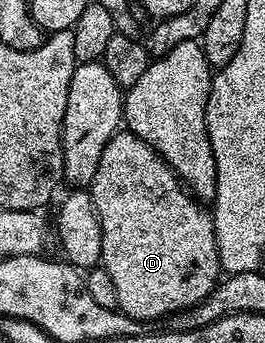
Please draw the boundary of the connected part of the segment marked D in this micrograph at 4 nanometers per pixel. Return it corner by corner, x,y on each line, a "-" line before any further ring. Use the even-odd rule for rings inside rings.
126,129
116,131
115,136
105,145
105,153
101,153
101,165
97,165
97,173
93,177
90,185
90,193
93,197
93,205
97,209
97,217
101,221
101,237
103,238
103,258
102,267
107,270
109,277
113,277
113,285
117,285
118,310
125,312
129,317
152,321
151,319
166,320
167,316
175,315
178,311
189,309
197,305
209,293
215,290
215,284
221,278
221,268
219,266
219,254
217,253
217,237
215,236
215,221
210,210
201,205
200,200
194,194
189,193
175,170
161,158
161,156
149,146
141,137
137,137
133,132

